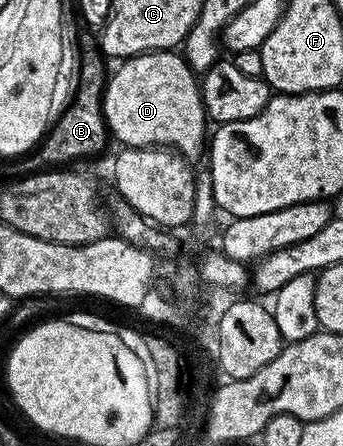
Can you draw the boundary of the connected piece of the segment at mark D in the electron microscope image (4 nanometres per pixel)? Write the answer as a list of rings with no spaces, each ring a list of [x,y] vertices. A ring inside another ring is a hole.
[[[178,51],[143,52],[140,56],[129,56],[119,69],[110,73],[107,89],[103,91],[103,113],[112,137],[128,148],[166,148],[174,150],[184,158],[204,155],[209,140],[209,121],[203,109],[199,93],[200,81]]]

